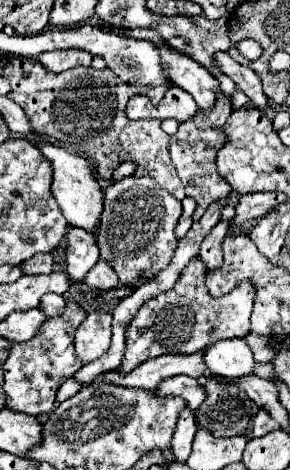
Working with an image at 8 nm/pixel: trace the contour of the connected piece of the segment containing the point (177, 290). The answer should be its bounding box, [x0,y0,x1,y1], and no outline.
[119,256,255,374]

